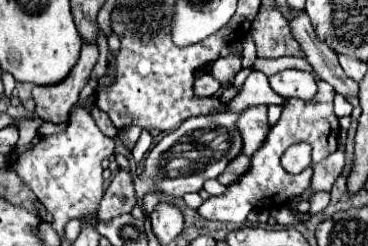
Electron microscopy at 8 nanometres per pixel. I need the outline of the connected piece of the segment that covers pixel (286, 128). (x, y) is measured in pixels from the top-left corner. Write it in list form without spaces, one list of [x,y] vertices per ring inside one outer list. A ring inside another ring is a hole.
[[[317,80],[317,94],[309,102],[301,102],[301,98],[283,98],[283,114],[279,122],[269,130],[263,146],[251,156],[251,166],[247,168],[247,174],[239,178],[235,184],[231,184],[221,196],[209,196],[201,206],[199,206],[199,216],[203,220],[219,220],[219,222],[233,222],[233,224],[243,224],[247,214],[253,208],[275,208],[283,206],[289,198],[301,194],[313,174],[313,166],[305,168],[301,174],[291,176],[283,166],[281,166],[281,156],[285,150],[293,144],[307,142],[313,148],[313,164],[319,164],[323,158],[333,154],[337,150],[337,136],[339,136],[339,118],[333,112],[333,98],[336,92],[327,82]]]

